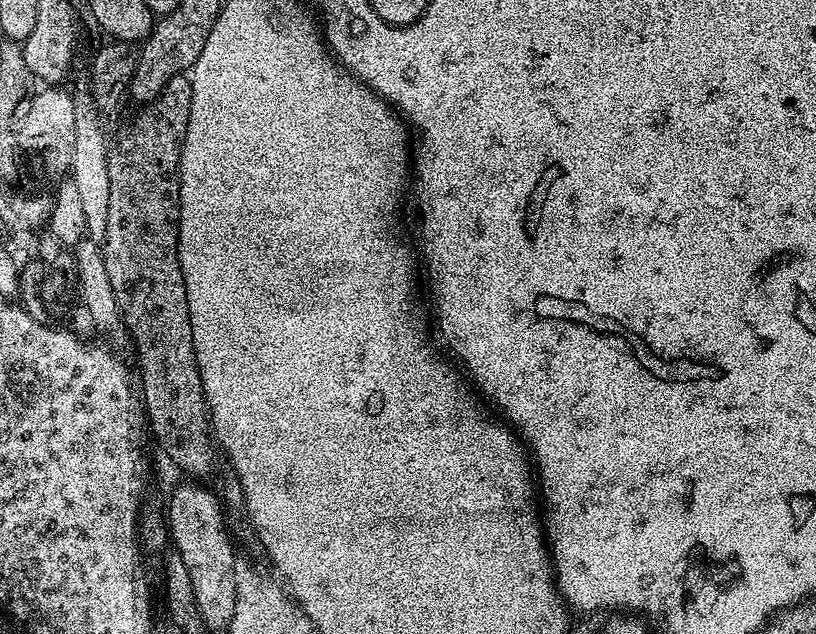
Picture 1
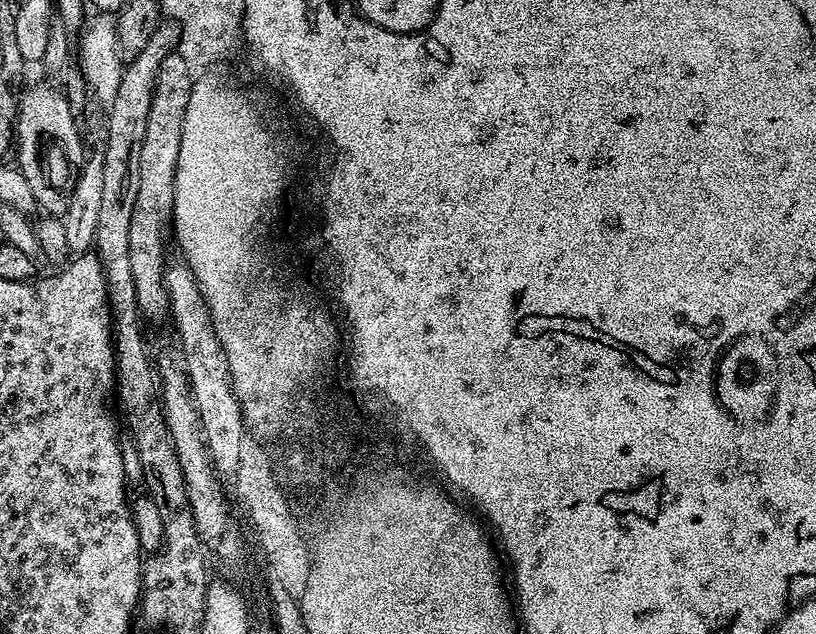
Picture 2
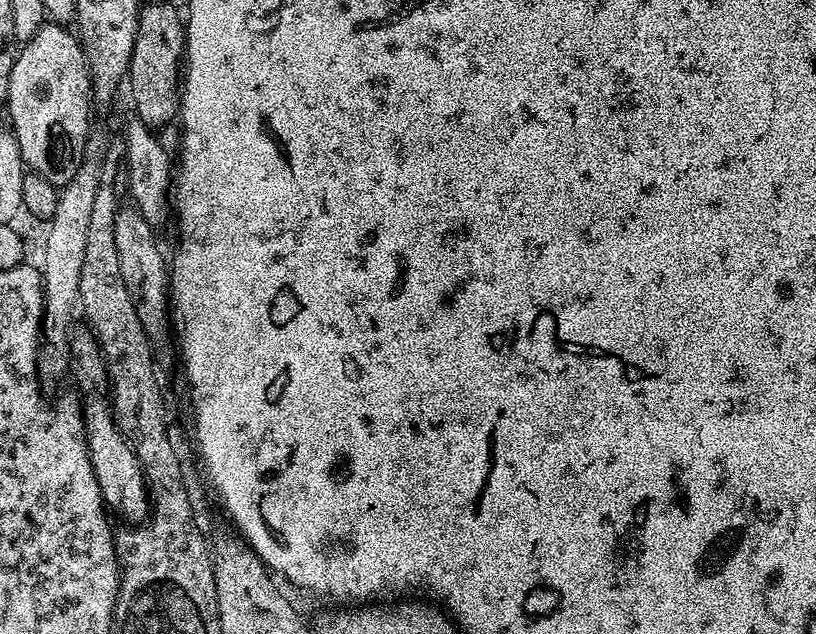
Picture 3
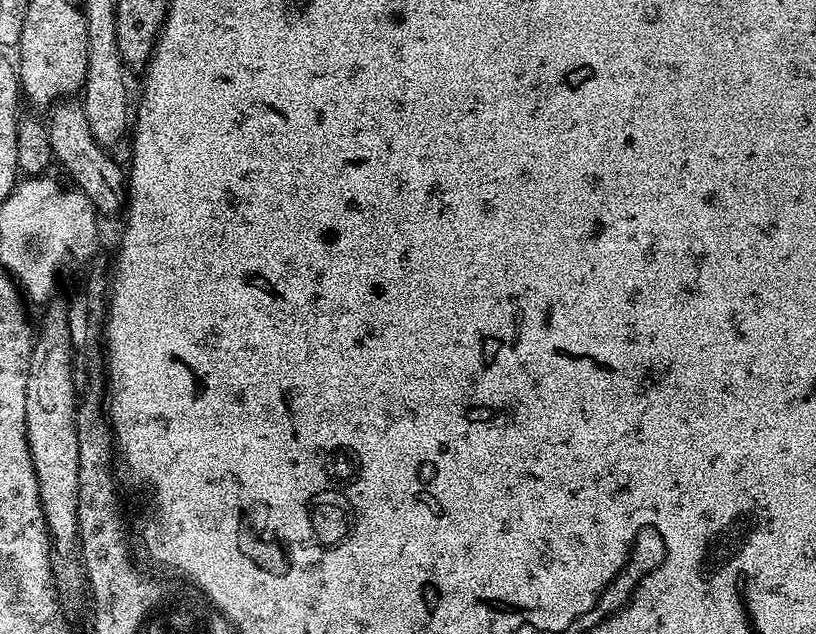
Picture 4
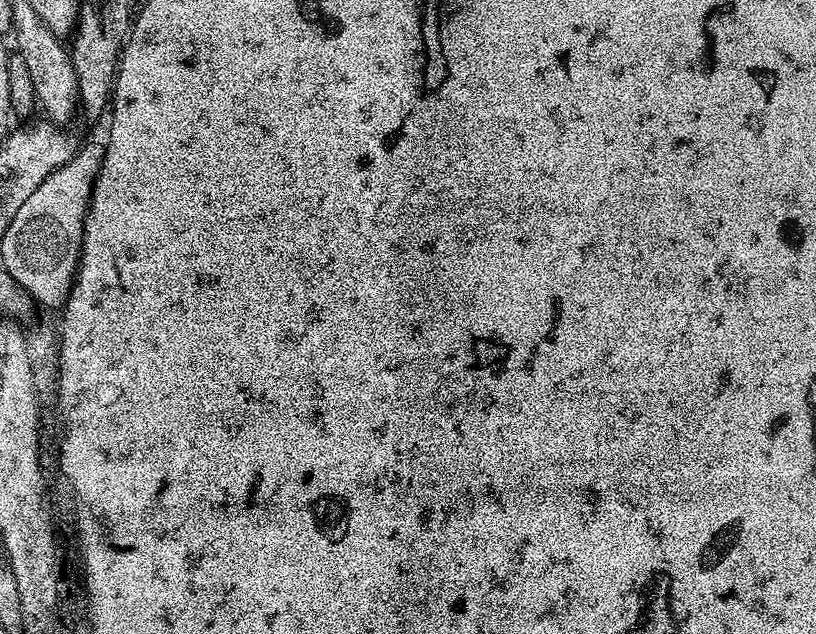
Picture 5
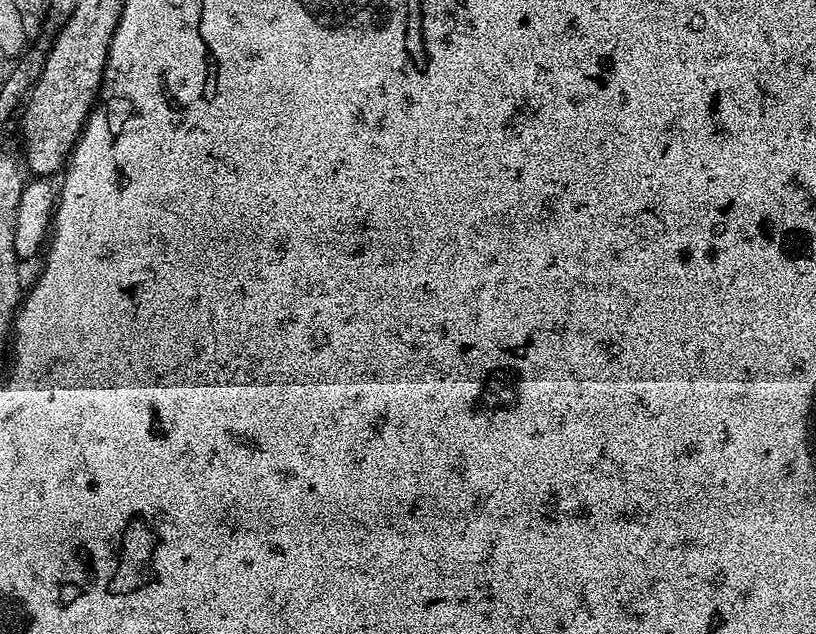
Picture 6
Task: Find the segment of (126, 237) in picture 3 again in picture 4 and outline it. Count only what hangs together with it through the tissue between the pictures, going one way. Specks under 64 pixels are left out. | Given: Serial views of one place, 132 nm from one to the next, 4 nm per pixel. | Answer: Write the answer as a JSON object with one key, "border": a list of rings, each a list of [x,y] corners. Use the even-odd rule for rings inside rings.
{"border":[[[76,100],[59,101],[49,115],[50,122],[46,127],[55,161],[62,162],[63,168],[74,178],[77,189],[87,195],[101,217],[114,216],[119,211],[121,213],[127,201],[127,173],[95,140],[81,103]]]}

